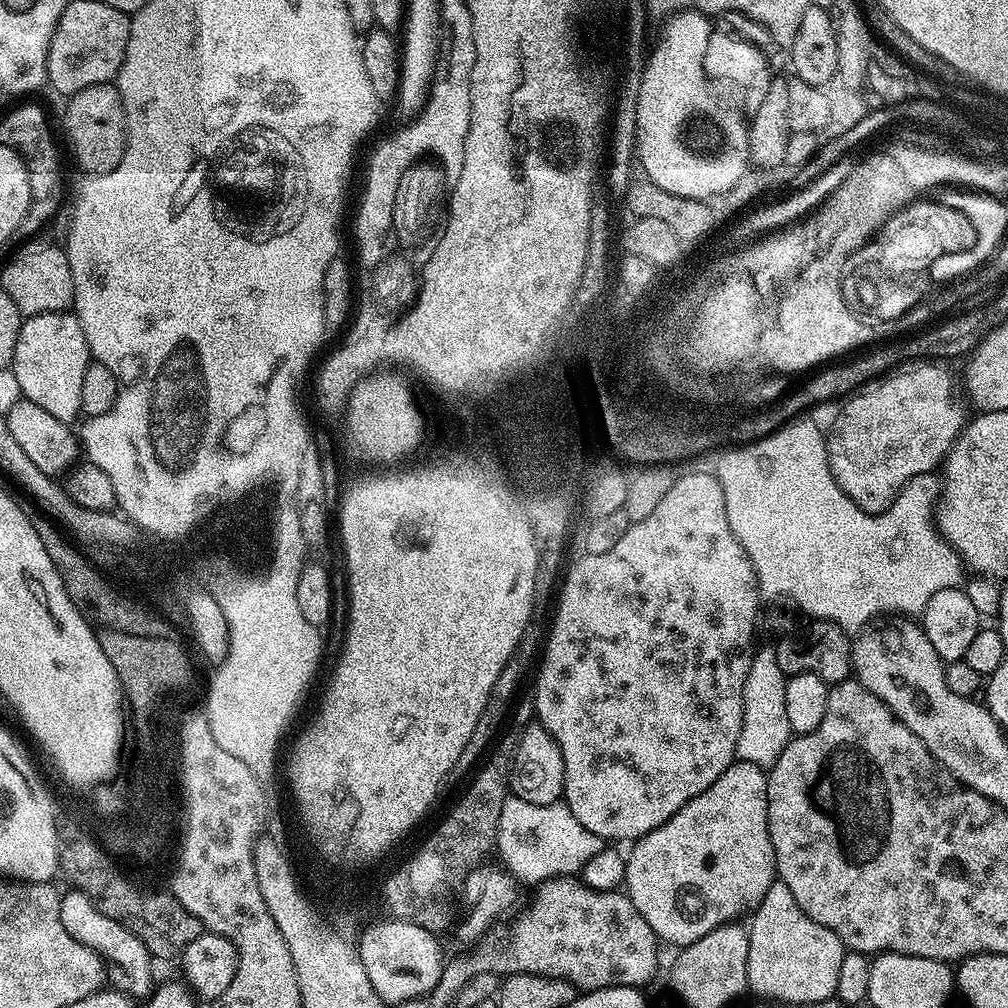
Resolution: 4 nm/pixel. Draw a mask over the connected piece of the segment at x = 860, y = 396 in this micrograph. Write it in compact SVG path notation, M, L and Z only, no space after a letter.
M908 362L903 366L897 367L895 370L879 377L875 382L869 383L867 386L859 389L851 398L843 401L844 409L840 412L840 417L836 420L836 425L832 428L832 433L827 433L828 441L828 461L830 468L834 474L834 478L838 482L838 486L842 486L842 490L853 500L854 503L864 512L879 514L885 512L887 508L892 507L900 491L907 486L915 476L926 476L935 473L937 469L943 465L948 459L948 451L956 445L956 439L966 427L966 415L964 416L964 400L956 393L956 380L943 368L940 362Z

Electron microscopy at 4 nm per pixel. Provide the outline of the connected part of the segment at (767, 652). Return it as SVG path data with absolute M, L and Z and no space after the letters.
M757 647L752 653L750 674L746 674L742 734L738 734L736 755L741 760L754 762L767 770L774 762L778 762L778 754L786 750L793 735L790 721L786 718L786 677L778 667L775 647Z

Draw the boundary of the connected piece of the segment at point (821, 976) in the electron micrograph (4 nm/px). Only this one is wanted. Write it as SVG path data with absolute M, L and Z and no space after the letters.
M776 879L770 886L770 890L766 890L766 898L762 898L762 902L757 906L756 911L751 913L750 921L747 925L748 941L750 942L750 954L748 955L748 987L754 993L765 996L768 1000L781 1000L784 1004L804 1004L810 1006L814 1002L822 1002L835 997L836 987L838 986L838 969L842 967L842 958L845 954L844 943L831 932L826 926L818 926L818 922L814 922L814 918L810 918L798 906L798 902L794 902L794 894L790 894L790 889L779 879Z

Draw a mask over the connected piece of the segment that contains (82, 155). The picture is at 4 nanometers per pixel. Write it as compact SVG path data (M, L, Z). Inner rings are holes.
M115 83L86 86L86 90L78 90L73 96L67 97L64 108L64 136L72 147L72 156L82 171L88 172L89 177L101 176L114 170L122 162L122 154L126 147L126 133L124 130L124 107L120 101L120 91Z

